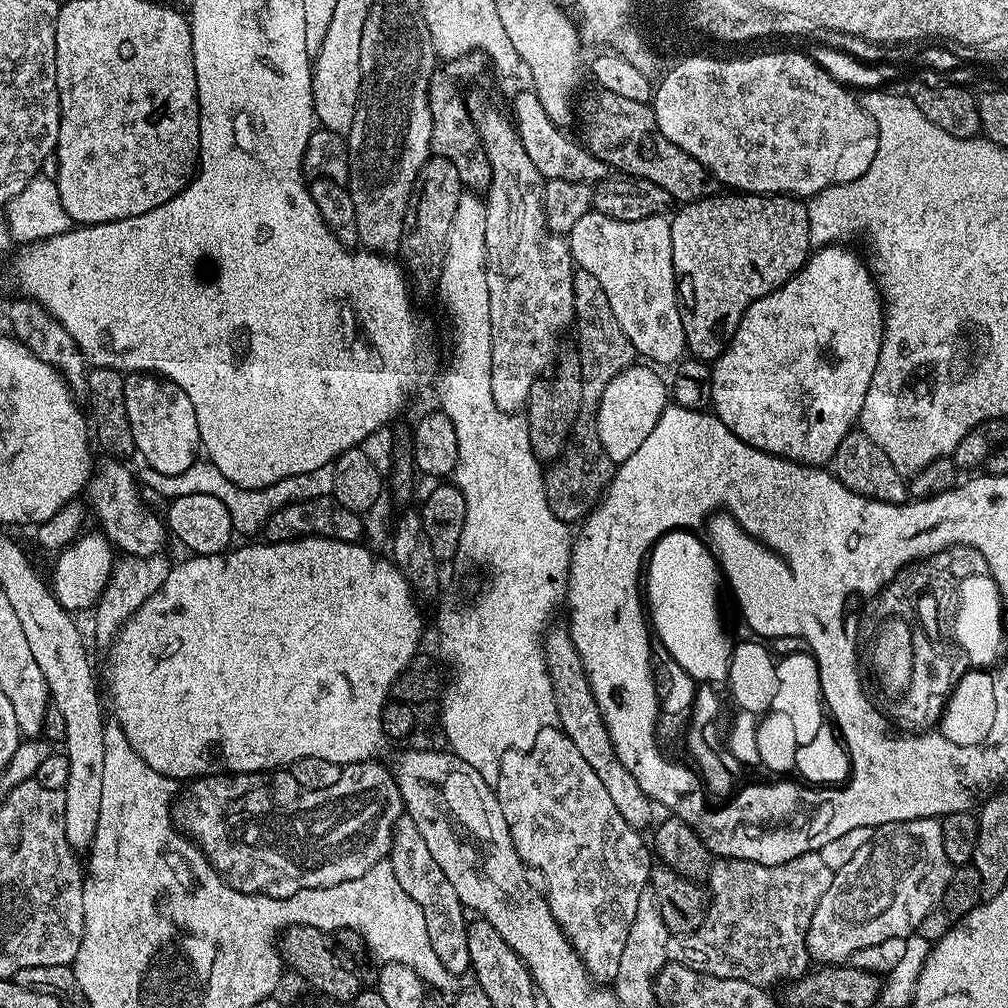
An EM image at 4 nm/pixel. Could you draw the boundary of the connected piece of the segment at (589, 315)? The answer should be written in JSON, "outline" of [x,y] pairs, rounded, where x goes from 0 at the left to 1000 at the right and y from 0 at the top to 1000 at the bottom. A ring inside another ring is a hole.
{"outline":[[[571,266],[567,272],[569,284],[569,330],[577,367],[577,403],[573,407],[573,415],[560,440],[560,445],[546,463],[540,468],[540,485],[542,498],[546,506],[554,514],[558,514],[564,522],[578,517],[583,509],[599,495],[603,479],[607,476],[609,461],[605,450],[597,446],[597,435],[593,435],[593,419],[591,408],[597,395],[597,387],[617,367],[628,364],[632,356],[629,343],[621,331],[617,331],[617,323],[613,323],[613,315],[609,315],[609,308],[605,308],[605,299],[601,296],[601,288],[593,281],[589,272],[581,272],[581,268]]]}

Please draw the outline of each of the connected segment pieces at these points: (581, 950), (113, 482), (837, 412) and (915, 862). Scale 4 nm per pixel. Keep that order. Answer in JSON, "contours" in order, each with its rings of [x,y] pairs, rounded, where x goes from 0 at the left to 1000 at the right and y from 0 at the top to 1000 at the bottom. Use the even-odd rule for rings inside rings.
{"contours":[[[[549,720],[543,722],[542,724],[538,724],[534,728],[534,732],[530,732],[530,736],[526,741],[522,743],[511,742],[510,744],[506,744],[502,748],[498,748],[498,756],[494,760],[494,776],[490,779],[492,784],[492,791],[494,792],[494,800],[498,800],[498,809],[502,812],[502,819],[506,819],[506,831],[510,831],[510,843],[514,843],[514,851],[518,851],[518,855],[520,856],[520,860],[524,863],[524,870],[526,871],[526,875],[533,883],[535,883],[537,889],[539,889],[540,894],[543,895],[546,901],[546,907],[550,909],[552,914],[554,915],[554,919],[558,922],[558,924],[562,927],[562,931],[567,937],[567,941],[575,947],[575,952],[581,958],[581,962],[587,967],[588,972],[591,973],[592,976],[596,978],[603,978],[610,973],[611,967],[613,966],[613,958],[617,951],[617,941],[621,938],[621,931],[625,928],[625,919],[629,916],[629,907],[633,904],[633,891],[637,891],[637,883],[641,880],[644,880],[645,870],[647,868],[647,863],[649,860],[649,849],[645,844],[644,838],[641,836],[639,838],[639,833],[634,824],[632,822],[627,821],[621,815],[621,812],[617,812],[617,808],[613,808],[613,803],[609,801],[609,796],[605,793],[605,787],[599,783],[597,780],[597,775],[593,772],[593,768],[589,768],[589,764],[585,764],[584,758],[581,756],[581,752],[577,752],[577,747],[574,746],[573,740],[569,740],[569,736],[565,736],[565,732],[561,728],[561,726],[557,726],[555,721]]],[[[105,456],[87,477],[84,493],[87,492],[90,509],[96,512],[101,523],[100,527],[114,545],[121,545],[124,551],[149,553],[158,551],[167,535],[167,525],[164,517],[151,510],[144,502],[139,492],[137,482],[130,468],[117,456]]],[[[813,244],[803,253],[802,259],[798,261],[789,272],[782,277],[775,286],[768,288],[764,292],[760,292],[756,296],[752,296],[740,308],[740,312],[736,312],[736,319],[732,319],[732,327],[726,333],[726,338],[722,340],[722,346],[717,349],[711,357],[705,362],[706,368],[706,396],[704,400],[705,408],[715,417],[715,419],[724,426],[736,438],[740,438],[744,442],[748,442],[757,448],[763,448],[765,452],[774,452],[777,456],[786,456],[789,460],[805,460],[807,462],[817,462],[824,457],[825,451],[831,446],[831,442],[835,438],[835,435],[839,435],[841,429],[846,428],[847,422],[852,418],[853,409],[857,405],[859,399],[859,387],[863,383],[863,375],[867,371],[867,363],[871,363],[873,358],[873,344],[875,343],[875,331],[877,330],[877,299],[873,296],[873,288],[869,284],[869,279],[863,269],[862,263],[849,250],[844,250],[841,244]]],[[[915,812],[876,817],[866,824],[863,835],[851,842],[839,859],[826,864],[823,883],[815,887],[815,895],[812,895],[808,911],[804,911],[804,923],[800,927],[803,949],[807,953],[813,952],[810,954],[814,957],[828,958],[844,953],[847,942],[879,935],[879,931],[906,928],[912,922],[915,911],[919,911],[931,891],[935,891],[935,883],[938,883],[945,864],[946,859],[938,851],[938,843],[935,843],[932,813]]]]}

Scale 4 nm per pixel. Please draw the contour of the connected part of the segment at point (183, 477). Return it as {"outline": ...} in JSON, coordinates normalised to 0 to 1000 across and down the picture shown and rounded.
{"outline":[[[195,458],[188,462],[188,466],[181,466],[181,470],[172,472],[151,468],[149,474],[151,474],[152,486],[160,488],[161,491],[167,492],[166,494],[187,490],[208,490],[217,494],[226,505],[231,525],[235,529],[242,530],[257,529],[268,510],[279,506],[286,500],[291,500],[293,497],[311,496],[312,493],[328,492],[331,486],[329,460],[319,462],[315,466],[308,466],[308,470],[280,474],[276,478],[260,484],[238,483],[232,478],[228,478],[228,474],[224,474],[224,470],[220,470],[220,466],[216,466],[216,462],[212,462],[208,458]]]}

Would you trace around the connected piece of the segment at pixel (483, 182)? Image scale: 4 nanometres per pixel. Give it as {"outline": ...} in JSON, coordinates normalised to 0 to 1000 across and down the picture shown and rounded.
{"outline":[[[465,54],[455,60],[445,60],[429,75],[425,96],[427,97],[427,117],[429,118],[429,149],[432,154],[450,161],[456,174],[457,184],[464,188],[483,188],[488,170],[480,147],[476,143],[476,134],[464,112],[461,96],[456,95],[455,79],[463,75],[472,75],[476,71],[477,57]]]}

